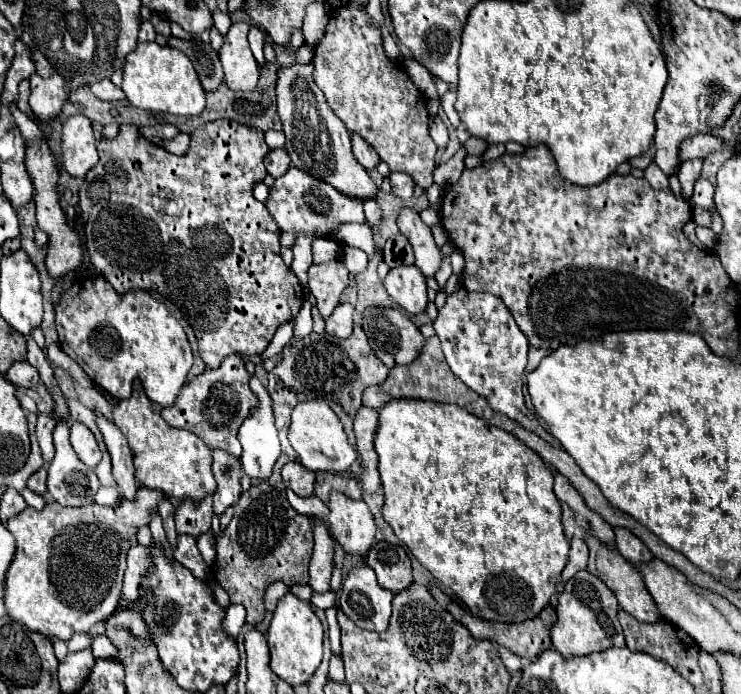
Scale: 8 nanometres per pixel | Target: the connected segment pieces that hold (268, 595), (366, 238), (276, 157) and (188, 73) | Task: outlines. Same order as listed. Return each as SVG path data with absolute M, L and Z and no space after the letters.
M275 582L275 584L267 586L267 590L265 590L265 608L269 612L273 612L275 606L277 606L277 600L283 598L287 592L289 592L289 588L283 582Z
M357 222L339 224L337 232L331 234L331 238L335 238L335 240L341 242L341 244L357 246L357 248L365 250L369 256L375 256L375 244L373 244L371 230L369 230L367 224L357 224Z
M277 148L277 150L271 150L265 158L265 168L267 172L273 176L273 178L279 178L283 176L291 166L291 160L287 156L287 152L283 148Z
M157 42L137 44L133 54L127 54L123 66L123 92L131 106L161 114L197 116L205 108L205 90L191 60L183 52L171 46L159 46Z

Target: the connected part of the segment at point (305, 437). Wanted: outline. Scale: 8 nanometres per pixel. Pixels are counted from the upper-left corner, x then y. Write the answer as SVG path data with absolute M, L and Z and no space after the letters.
M299 402L291 414L289 442L295 448L299 462L311 472L347 472L355 462L357 454L351 448L343 424L335 418L335 412L323 402Z

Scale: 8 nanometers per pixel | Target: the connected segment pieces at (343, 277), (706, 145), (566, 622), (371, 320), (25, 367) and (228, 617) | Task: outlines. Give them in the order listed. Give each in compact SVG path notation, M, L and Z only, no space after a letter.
M339 260L323 262L323 264L311 264L307 270L308 286L311 293L317 301L317 308L321 316L326 320L333 312L335 306L339 303L340 294L347 286L347 268Z
M695 134L695 138L687 138L687 142L683 142L683 150L679 150L679 158L683 158L683 162L693 158L705 158L719 148L721 148L719 138L707 134Z
M587 570L577 572L567 584L563 594L559 594L557 622L551 630L553 648L563 656L587 656L593 652L603 652L611 646L625 646L625 636L617 620L619 604L615 594Z
M365 308L363 316L361 316L361 326L363 326L377 358L389 368L399 366L399 364L411 364L419 356L419 352L425 344L425 338L421 336L419 328L411 322L411 318L395 308Z
M27 360L15 362L15 364L7 370L5 378L7 378L11 384L23 386L23 388L33 388L33 386L39 384L39 374L37 374L37 370L35 370Z
M231 604L223 618L223 628L235 638L241 632L243 624L245 624L245 608L240 604Z

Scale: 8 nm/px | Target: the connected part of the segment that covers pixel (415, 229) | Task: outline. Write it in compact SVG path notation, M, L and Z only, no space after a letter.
M403 208L397 216L397 226L403 236L407 236L413 254L415 266L423 272L423 276L433 276L441 262L441 252L433 242L431 228L421 222L419 214L411 208Z

